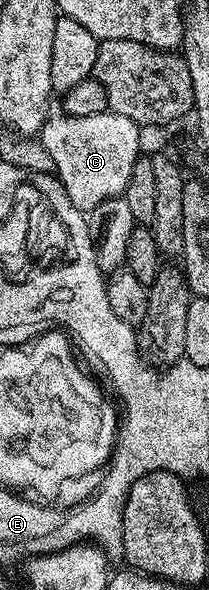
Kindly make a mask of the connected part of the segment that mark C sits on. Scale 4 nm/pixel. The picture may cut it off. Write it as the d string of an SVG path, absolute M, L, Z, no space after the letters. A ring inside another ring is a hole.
M58 112L47 118L40 140L52 156L53 173L62 182L68 200L76 209L89 212L102 201L126 193L132 164L140 157L143 131L128 116L104 113L96 116L68 116Z

